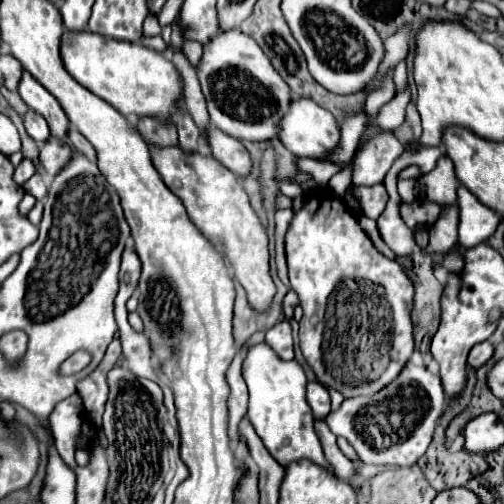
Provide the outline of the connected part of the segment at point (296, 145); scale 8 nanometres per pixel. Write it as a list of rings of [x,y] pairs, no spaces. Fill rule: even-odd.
[[[295,99],[291,101],[291,109],[289,113],[281,119],[281,133],[279,133],[279,141],[297,157],[313,157],[313,159],[321,159],[333,153],[333,149],[339,145],[341,141],[341,125],[337,123],[335,115],[329,113],[327,109],[319,107],[313,101],[305,101],[305,99]]]

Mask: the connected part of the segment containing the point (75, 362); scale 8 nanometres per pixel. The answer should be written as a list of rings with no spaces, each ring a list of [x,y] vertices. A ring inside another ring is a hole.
[[[77,351],[77,353],[73,353],[63,365],[61,365],[61,373],[63,375],[75,375],[75,373],[79,373],[81,369],[85,369],[87,365],[91,363],[91,355],[87,353],[87,351]]]

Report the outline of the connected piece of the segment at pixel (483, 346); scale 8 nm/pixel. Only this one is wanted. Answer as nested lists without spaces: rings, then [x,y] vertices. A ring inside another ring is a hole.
[[[483,341],[483,343],[477,343],[477,345],[469,351],[467,363],[469,363],[469,367],[477,369],[477,367],[481,367],[491,355],[493,355],[493,345],[491,345],[489,341]]]

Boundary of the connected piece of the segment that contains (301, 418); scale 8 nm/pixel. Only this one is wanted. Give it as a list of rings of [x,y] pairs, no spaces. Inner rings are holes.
[[[259,343],[247,351],[247,357],[243,361],[243,377],[249,387],[247,419],[249,423],[253,421],[253,429],[261,437],[271,457],[283,467],[299,459],[309,459],[321,469],[333,473],[333,467],[325,459],[321,443],[313,431],[313,411],[305,399],[307,377],[301,365],[295,359],[293,361],[279,359],[267,343]],[[311,437],[313,437],[313,443],[311,443]]]

